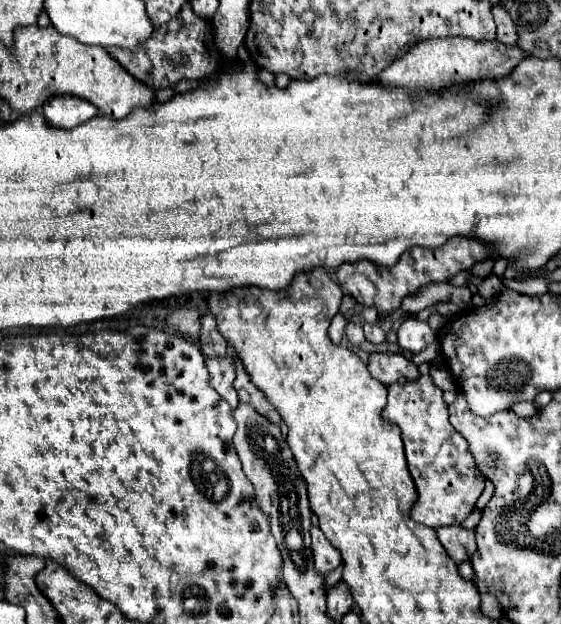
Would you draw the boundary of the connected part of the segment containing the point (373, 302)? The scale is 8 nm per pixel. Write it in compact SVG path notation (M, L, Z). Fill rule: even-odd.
M450 238L444 246L434 250L422 246L412 248L412 254L402 254L400 262L392 268L376 266L374 262L368 260L344 264L336 270L336 280L342 286L342 290L350 292L362 306L376 308L380 316L392 316L400 308L404 296L420 290L430 282L449 281L456 272L470 270L476 262L490 258L492 258L492 246L488 246L488 242L476 242L476 238Z

